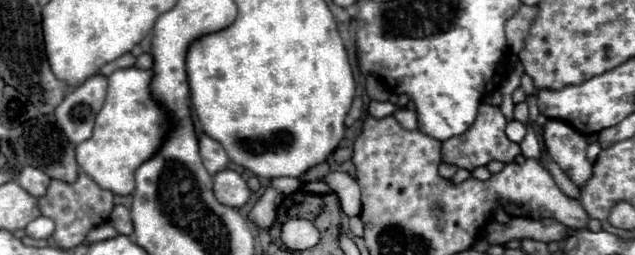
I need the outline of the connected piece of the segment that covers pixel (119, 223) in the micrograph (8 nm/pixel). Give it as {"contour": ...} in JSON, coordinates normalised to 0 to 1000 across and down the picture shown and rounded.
{"contour":[[[183,804],[170,875],[189,914],[189,922],[198,922],[205,929],[211,914],[211,882],[208,882],[208,859],[205,859],[205,827],[195,812],[195,804]]]}

